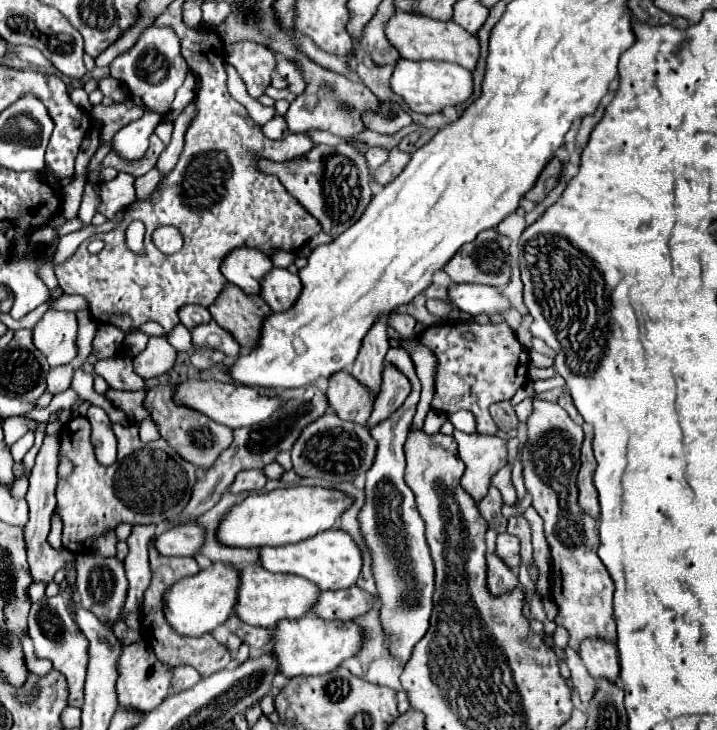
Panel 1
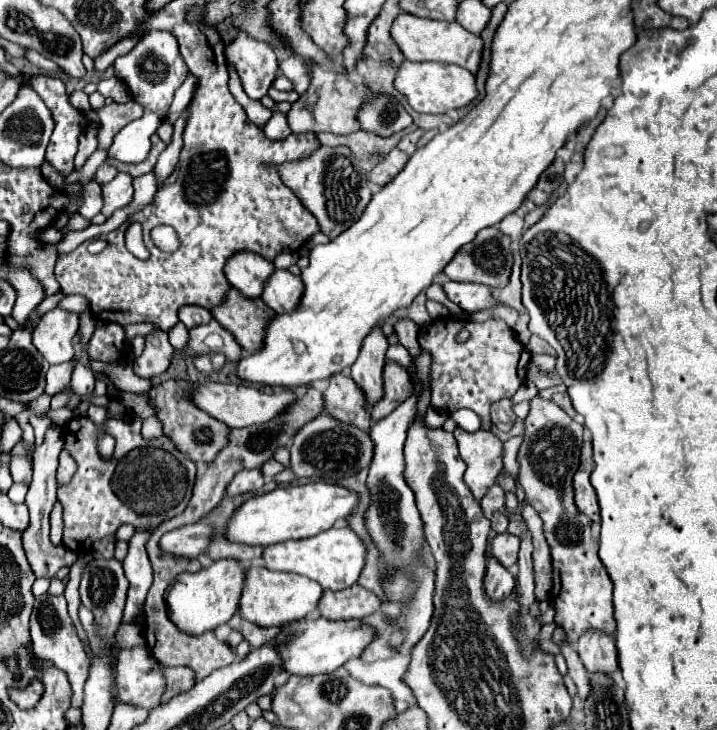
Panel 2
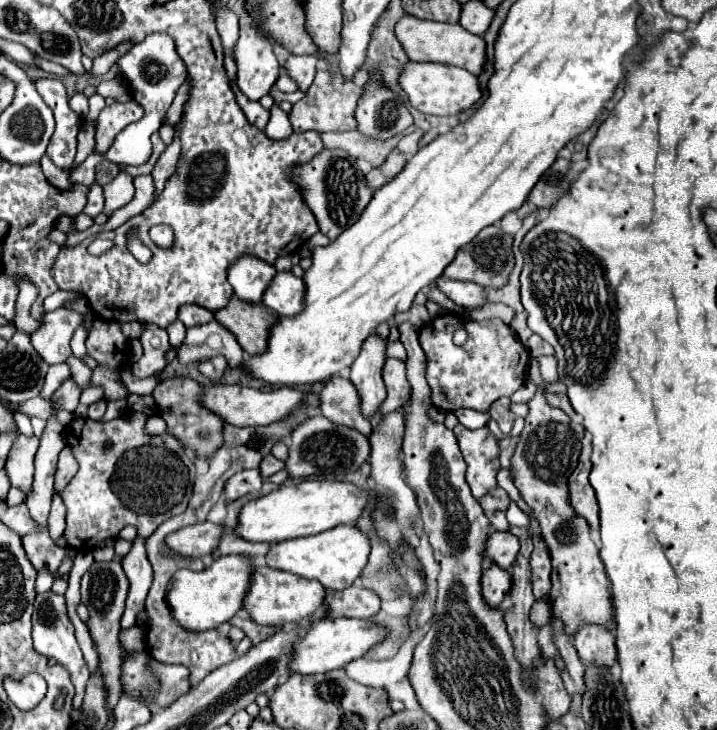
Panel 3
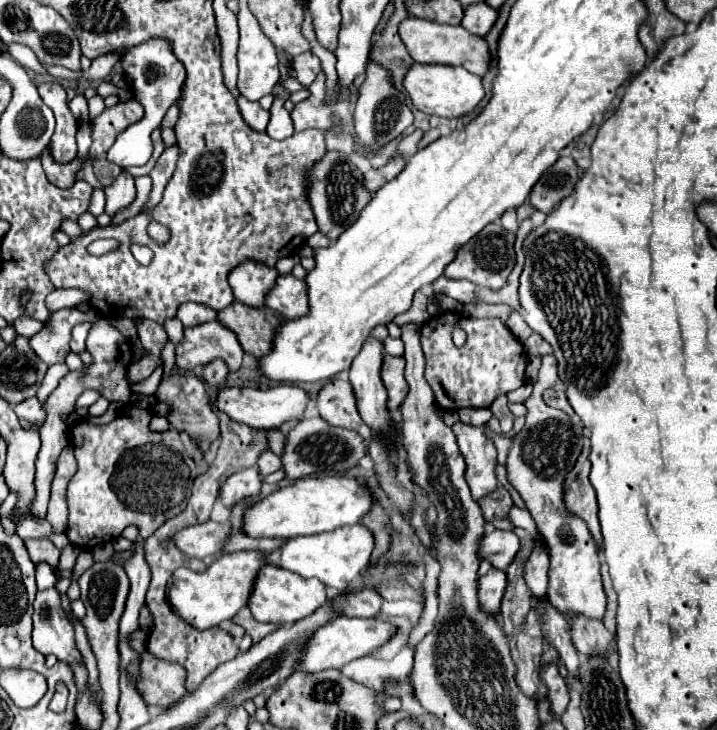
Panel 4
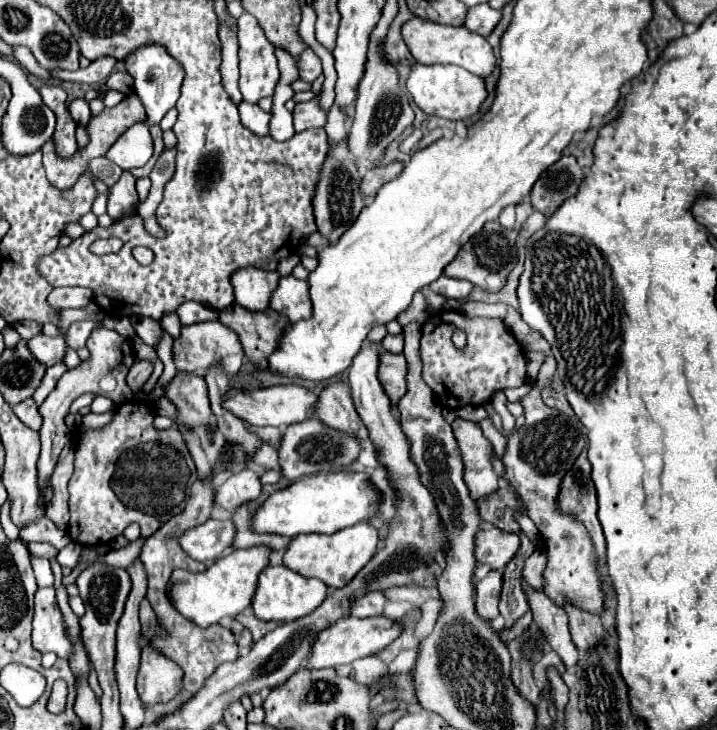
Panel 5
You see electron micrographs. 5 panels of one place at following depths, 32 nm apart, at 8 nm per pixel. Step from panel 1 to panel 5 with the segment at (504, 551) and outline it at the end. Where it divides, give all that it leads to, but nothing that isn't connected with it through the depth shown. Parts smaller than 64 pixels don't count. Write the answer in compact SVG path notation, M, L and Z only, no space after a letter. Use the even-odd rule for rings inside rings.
M498 528L480 530L476 536L476 558L478 562L490 564L494 570L504 570L520 548L518 534L504 532Z

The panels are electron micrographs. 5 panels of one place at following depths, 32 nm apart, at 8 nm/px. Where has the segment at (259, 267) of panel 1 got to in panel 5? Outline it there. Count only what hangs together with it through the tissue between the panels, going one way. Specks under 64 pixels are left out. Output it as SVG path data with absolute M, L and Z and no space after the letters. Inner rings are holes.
M240 268L232 274L236 302L248 310L268 308L272 290L278 284L278 272L264 272L262 268Z

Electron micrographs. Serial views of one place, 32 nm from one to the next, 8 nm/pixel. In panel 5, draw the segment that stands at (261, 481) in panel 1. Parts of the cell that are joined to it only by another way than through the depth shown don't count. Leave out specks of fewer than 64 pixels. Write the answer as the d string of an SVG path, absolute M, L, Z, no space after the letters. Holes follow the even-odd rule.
M244 468L240 472L234 472L222 486L216 488L216 502L222 504L228 512L234 512L234 508L240 504L256 500L260 496L260 490L260 476L252 468Z

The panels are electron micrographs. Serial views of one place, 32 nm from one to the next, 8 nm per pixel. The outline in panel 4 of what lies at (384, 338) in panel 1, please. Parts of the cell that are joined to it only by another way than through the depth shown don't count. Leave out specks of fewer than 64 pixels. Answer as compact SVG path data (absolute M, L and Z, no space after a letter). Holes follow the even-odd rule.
M368 338L350 368L350 384L358 400L358 412L374 436L388 434L390 424L390 412L386 410L388 396L380 380L380 364L384 360L382 344L382 340Z

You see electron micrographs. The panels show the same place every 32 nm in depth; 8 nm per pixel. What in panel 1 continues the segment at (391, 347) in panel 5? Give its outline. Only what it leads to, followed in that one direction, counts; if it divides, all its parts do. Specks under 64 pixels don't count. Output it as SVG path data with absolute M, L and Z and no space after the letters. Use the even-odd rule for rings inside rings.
M390 348L388 350L385 361L388 364L400 368L400 372L404 372L404 376L410 380L412 384L412 392L406 398L404 406L398 408L392 416L370 428L372 438L378 442L378 450L376 450L376 460L372 464L372 468L366 474L366 504L362 506L360 514L358 514L358 522L360 522L360 532L364 538L366 548L370 550L370 558L372 558L372 574L374 574L374 582L376 582L376 590L378 590L378 600L382 604L380 608L380 622L382 628L390 640L390 654L394 658L398 658L402 664L406 664L412 656L412 648L418 644L418 640L422 640L422 636L428 630L428 620L432 614L432 590L434 590L434 566L432 566L432 558L430 558L430 550L424 538L424 520L418 514L416 502L414 502L414 494L412 490L406 486L404 480L404 468L406 468L406 460L404 460L404 440L406 440L406 430L408 424L412 422L412 416L416 412L416 404L420 400L420 380L414 372L414 364L408 356L408 352L404 348Z

